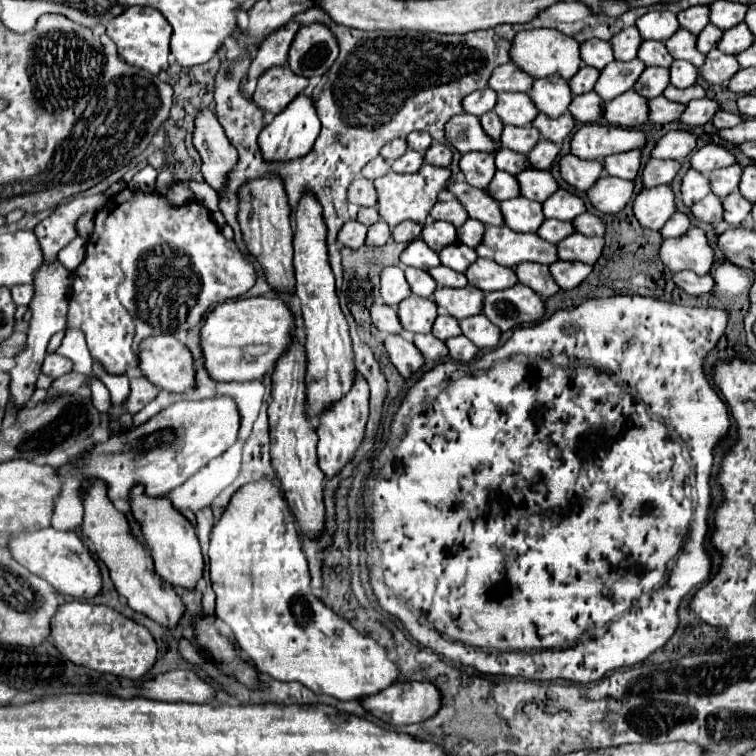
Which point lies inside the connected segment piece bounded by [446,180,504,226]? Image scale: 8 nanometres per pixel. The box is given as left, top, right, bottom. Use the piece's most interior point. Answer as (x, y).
(478, 204)

